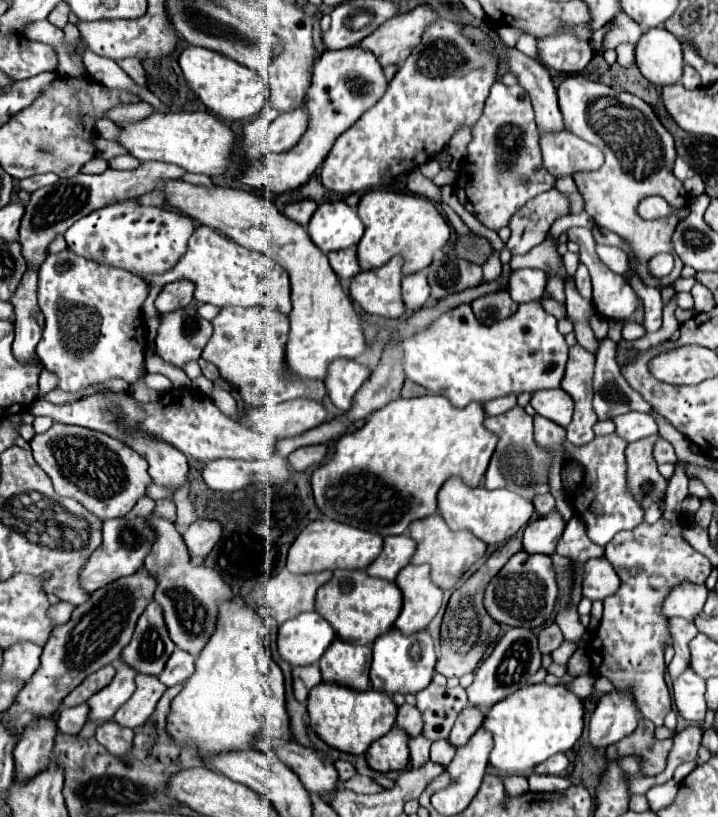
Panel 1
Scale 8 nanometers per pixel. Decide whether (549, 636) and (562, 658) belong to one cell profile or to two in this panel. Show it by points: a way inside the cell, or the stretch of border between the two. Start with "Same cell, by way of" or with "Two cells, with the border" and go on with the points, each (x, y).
Two cells, with the border (550, 654), (552, 653), (552, 651), (554, 651), (554, 649), (560, 647), (560, 645), (565, 640)

